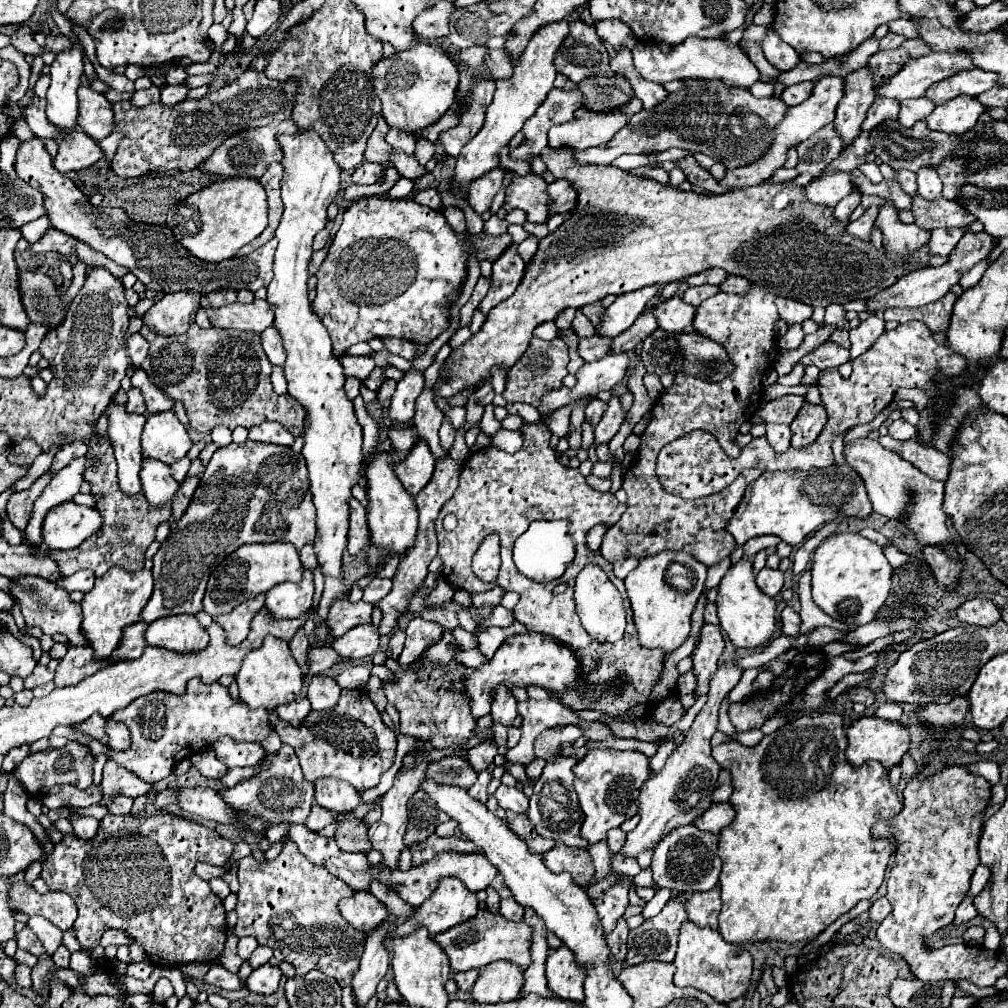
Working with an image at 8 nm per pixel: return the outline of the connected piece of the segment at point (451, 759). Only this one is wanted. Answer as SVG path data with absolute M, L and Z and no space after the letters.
M447 756L447 758L441 758L439 762L429 764L427 776L439 784L449 784L449 786L459 786L459 788L471 788L477 778L469 762L457 756Z

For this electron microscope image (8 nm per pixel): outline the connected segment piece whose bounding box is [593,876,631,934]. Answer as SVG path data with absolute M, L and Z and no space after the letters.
M625 876L621 880L615 880L593 904L597 908L597 914L599 914L599 920L605 928L605 934L609 934L613 928L615 928L615 922L623 916L623 912L627 910L629 906L629 900L627 900L627 892L631 888L631 878Z

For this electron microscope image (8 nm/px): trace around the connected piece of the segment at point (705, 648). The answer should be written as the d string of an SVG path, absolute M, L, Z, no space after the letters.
M705 624L701 628L699 644L693 652L693 670L697 681L694 695L701 696L708 693L710 677L717 670L718 659L724 647L721 628L715 624Z

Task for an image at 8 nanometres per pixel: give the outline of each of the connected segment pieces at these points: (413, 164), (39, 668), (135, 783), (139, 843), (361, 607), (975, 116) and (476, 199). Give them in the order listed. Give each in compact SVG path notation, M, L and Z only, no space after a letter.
M392 149L390 159L392 166L397 169L402 177L413 180L427 173L425 167L421 166L415 157L401 154L406 153L402 150Z
M37 664L35 670L31 672L31 676L27 676L25 688L37 688L37 686L41 686L41 684L45 684L45 682L51 682L51 680L53 680L53 674L47 670L47 666Z
M107 760L105 766L103 766L103 800L109 798L111 794L125 794L125 796L131 796L131 798L137 798L137 796L147 796L153 790L151 784L139 780L137 776L133 776L127 768L119 766L117 762L113 760Z
M105 816L99 822L99 834L95 834L91 842L83 842L73 834L63 834L63 840L55 844L53 852L45 860L41 878L49 890L67 892L75 900L79 916L73 930L81 946L93 950L95 938L109 928L117 928L125 930L135 942L139 942L149 958L161 964L159 968L175 968L185 962L215 960L223 950L227 932L223 902L211 892L209 884L193 872L193 868L197 862L221 866L232 852L231 840L225 840L203 824L181 816Z
M347 598L343 600L335 600L331 604L331 610L327 614L327 626L333 634L333 638L339 638L343 632L347 632L349 628L353 626L359 626L359 624L369 624L371 622L371 604L367 602L357 602L357 604L351 604Z
M957 96L951 102L935 106L935 110L925 118L929 130L947 132L947 134L965 134L975 126L983 114L983 106L973 96Z
M491 170L491 174L483 174L483 178L471 182L471 194L469 194L469 204L475 208L477 214L483 214L489 206L497 190L501 188L503 180L503 170Z

